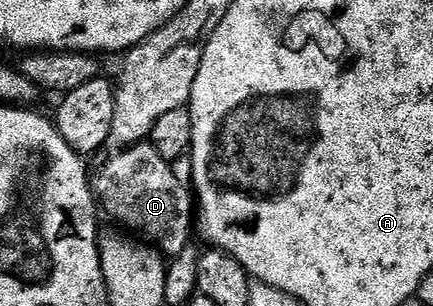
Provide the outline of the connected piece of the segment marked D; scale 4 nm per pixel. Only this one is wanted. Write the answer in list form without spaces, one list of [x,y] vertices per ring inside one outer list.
[[[151,143],[131,145],[128,149],[113,152],[111,156],[105,163],[100,178],[95,178],[94,181],[99,208],[103,212],[105,209],[120,224],[117,226],[123,227],[129,234],[155,245],[165,258],[176,258],[194,237],[194,197],[189,186],[180,182],[179,175],[172,170],[175,169],[173,162],[162,159],[162,155],[158,155]]]

